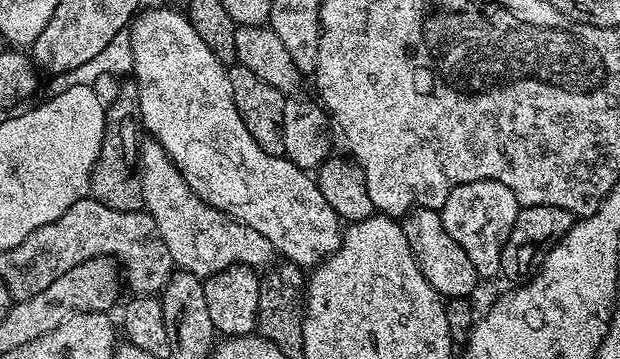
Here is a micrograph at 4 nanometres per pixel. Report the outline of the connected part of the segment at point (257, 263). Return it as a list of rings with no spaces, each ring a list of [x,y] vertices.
[[[152,137],[141,140],[138,152],[138,176],[142,186],[142,205],[147,215],[156,221],[164,245],[172,257],[175,268],[192,273],[197,279],[205,280],[229,267],[265,268],[273,264],[276,252],[268,237],[248,229],[248,225],[209,207],[184,181],[168,153]]]

